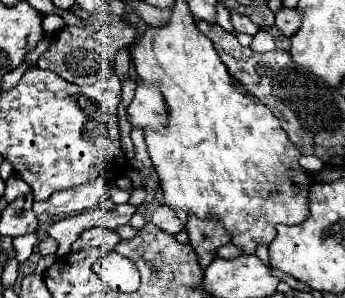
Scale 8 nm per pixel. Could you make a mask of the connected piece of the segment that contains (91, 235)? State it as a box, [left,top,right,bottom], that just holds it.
[72,227,120,251]

